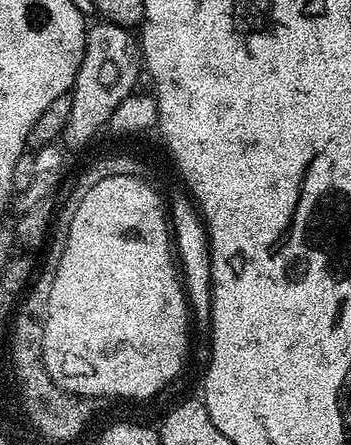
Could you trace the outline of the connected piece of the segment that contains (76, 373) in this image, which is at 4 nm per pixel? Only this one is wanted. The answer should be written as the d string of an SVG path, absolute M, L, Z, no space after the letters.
M128 178L126 184L116 182L99 185L98 192L90 192L90 200L84 200L84 214L78 216L78 224L74 226L74 248L66 248L66 272L60 272L58 276L58 296L50 298L58 300L58 304L50 304L50 322L43 325L42 366L51 376L51 382L63 391L76 396L119 396L122 400L146 400L177 378L186 360L186 343L190 340L189 332L192 332L192 317L188 311L183 281L176 267L176 256L172 251L167 205L154 200L146 184L138 184L137 178Z

